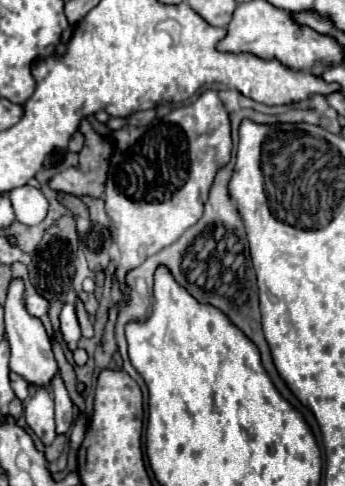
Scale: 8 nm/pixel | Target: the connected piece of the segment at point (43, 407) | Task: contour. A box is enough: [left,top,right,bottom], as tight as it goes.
[24,386,54,444]

